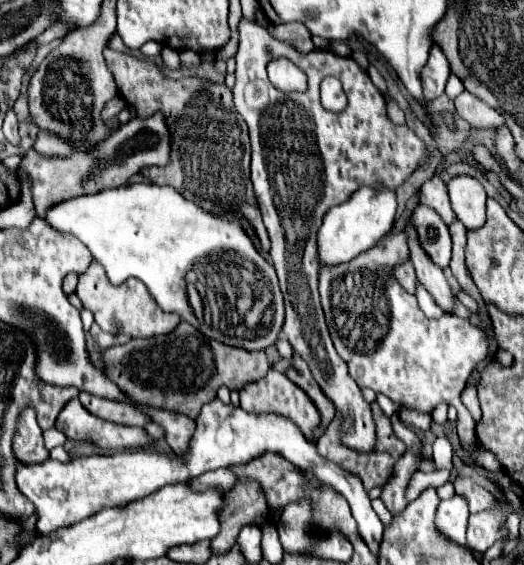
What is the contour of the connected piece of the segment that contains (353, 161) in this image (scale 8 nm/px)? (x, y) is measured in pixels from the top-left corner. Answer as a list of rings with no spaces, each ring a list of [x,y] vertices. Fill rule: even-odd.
[[[240,17],[240,23],[238,23],[238,51],[236,51],[234,59],[236,59],[236,85],[234,85],[234,89],[232,89],[232,93],[234,93],[234,105],[236,105],[236,111],[244,117],[244,121],[246,121],[246,125],[248,125],[248,131],[250,131],[250,143],[252,143],[252,175],[250,175],[250,179],[252,179],[252,183],[254,183],[254,193],[256,193],[256,199],[258,199],[258,205],[260,205],[260,211],[262,211],[262,217],[264,217],[264,225],[266,225],[268,235],[270,235],[270,241],[272,241],[272,249],[270,249],[272,265],[274,265],[274,269],[276,269],[276,273],[278,273],[280,289],[282,289],[282,293],[284,293],[286,321],[284,321],[282,331],[284,331],[284,335],[288,337],[288,341],[290,341],[290,345],[294,347],[294,351],[308,363],[308,367],[310,367],[314,379],[318,381],[318,385],[322,387],[322,391],[328,395],[328,399],[332,399],[332,403],[336,405],[336,409],[342,411],[342,415],[344,415],[342,441],[346,441],[350,447],[358,447],[360,451],[370,451],[370,447],[374,447],[374,421],[372,421],[370,405],[364,401],[364,397],[362,397],[362,393],[360,393],[360,387],[358,387],[358,385],[354,383],[354,379],[350,377],[346,361],[336,353],[334,343],[332,343],[330,333],[328,333],[328,327],[326,327],[326,321],[324,321],[322,307],[320,307],[320,295],[318,295],[318,271],[320,271],[320,269],[318,269],[318,263],[314,263],[314,259],[316,259],[316,231],[318,231],[318,227],[322,225],[322,215],[324,215],[324,211],[328,211],[328,209],[334,207],[334,205],[344,203],[344,201],[350,199],[350,195],[352,195],[354,191],[358,191],[360,187],[364,187],[364,185],[368,185],[368,187],[380,187],[380,185],[384,185],[386,189],[394,191],[398,185],[402,185],[422,163],[426,163],[426,145],[424,145],[406,125],[394,125],[394,123],[390,121],[390,117],[388,117],[388,113],[386,113],[386,99],[384,99],[382,93],[372,85],[368,73],[366,73],[364,69],[360,69],[360,67],[356,65],[356,61],[350,59],[350,57],[336,57],[336,55],[332,55],[332,53],[328,53],[328,51],[324,51],[324,49],[312,49],[310,53],[300,53],[292,43],[276,39],[274,35],[270,35],[268,29],[264,29],[264,27],[258,25],[256,21],[250,21],[250,19],[246,19],[246,17]],[[278,55],[286,55],[288,59],[294,59],[294,63],[298,63],[298,67],[302,67],[302,71],[306,71],[306,75],[308,75],[308,91],[306,91],[306,93],[282,93],[282,91],[278,91],[278,89],[268,81],[266,63],[268,63],[272,57],[278,57]],[[328,75],[334,75],[336,79],[340,79],[340,83],[342,83],[342,87],[344,87],[344,93],[346,93],[346,97],[348,97],[348,105],[346,105],[346,109],[340,111],[340,113],[332,113],[332,111],[324,109],[322,103],[320,103],[320,83],[322,83],[322,79],[328,77]]]

